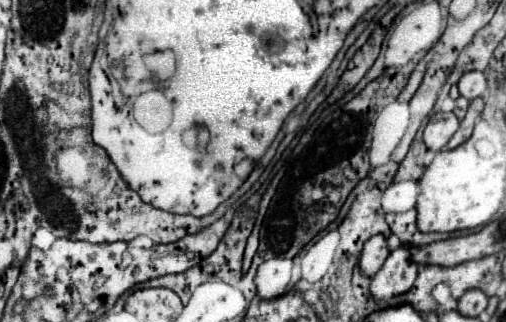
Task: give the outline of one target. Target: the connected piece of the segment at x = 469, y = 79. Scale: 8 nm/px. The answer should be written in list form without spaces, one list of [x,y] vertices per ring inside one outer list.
[[[467,72],[461,76],[457,86],[459,86],[459,94],[463,98],[475,100],[475,98],[483,96],[483,92],[487,90],[487,80],[485,80],[483,72]]]

